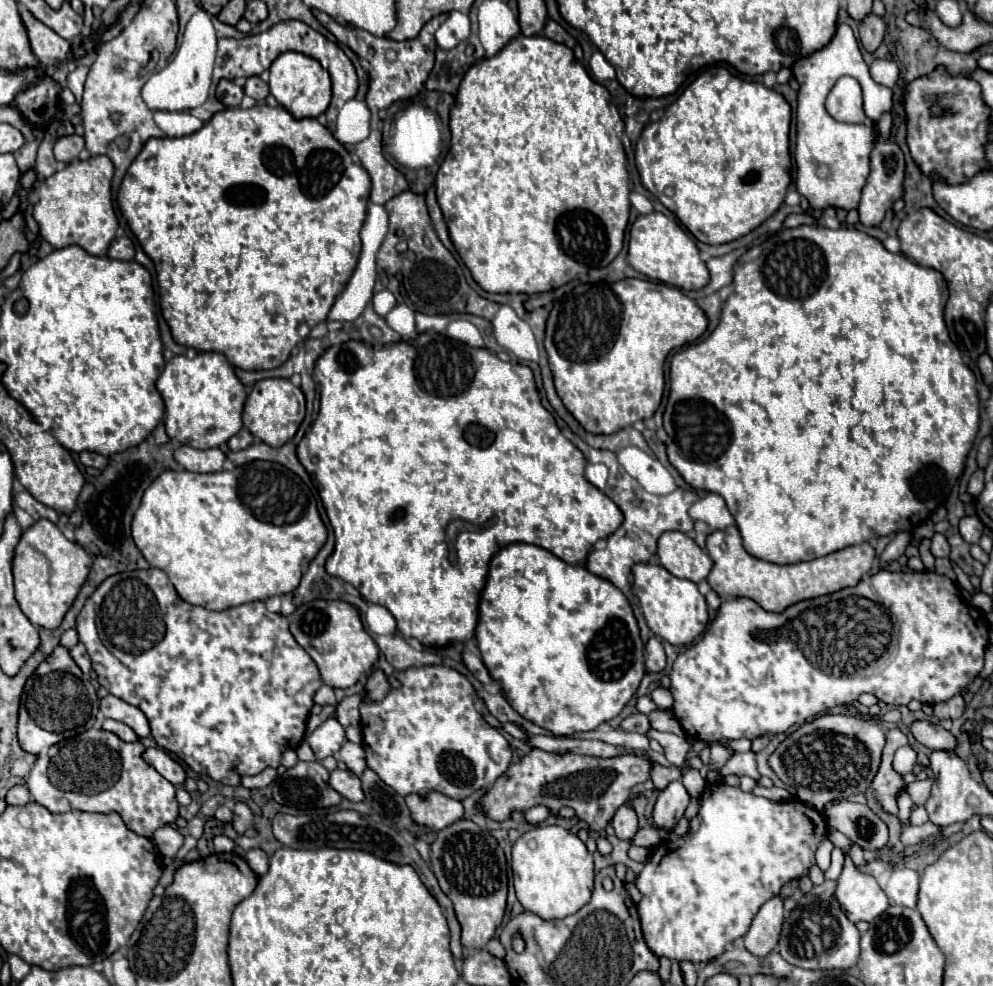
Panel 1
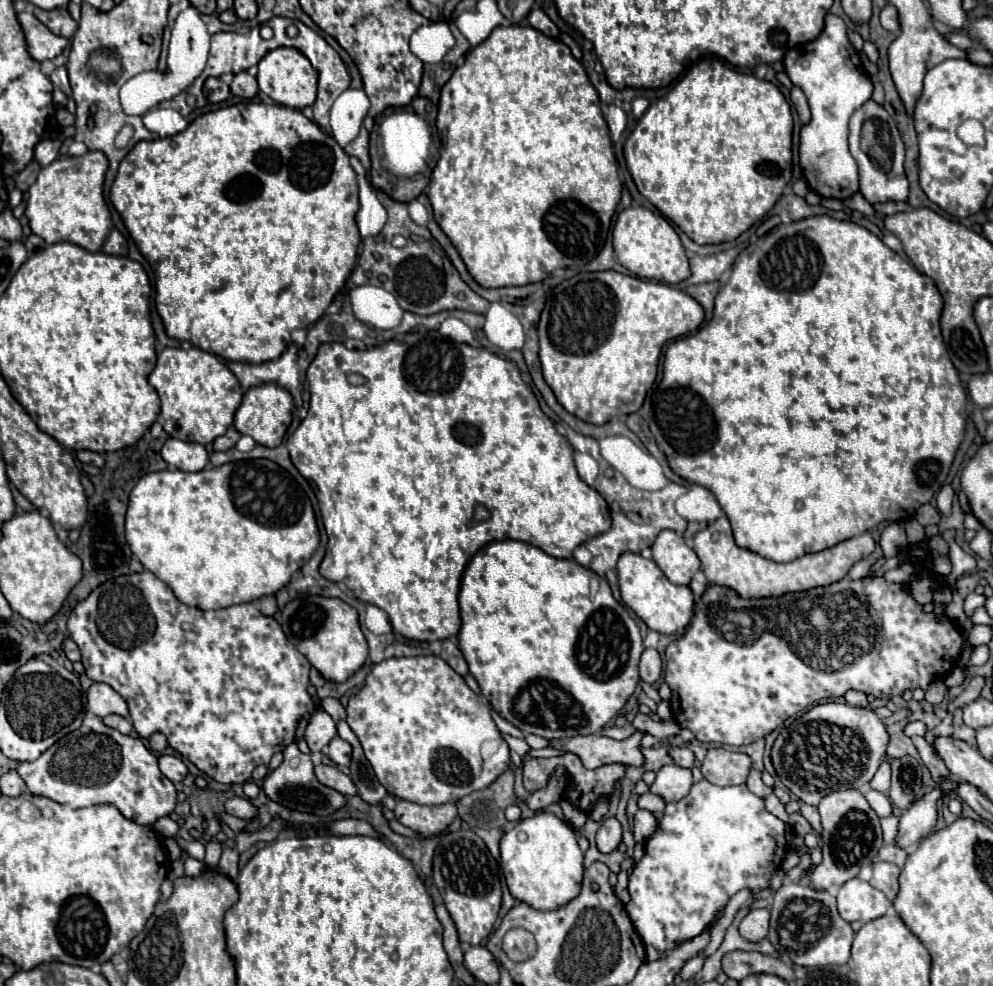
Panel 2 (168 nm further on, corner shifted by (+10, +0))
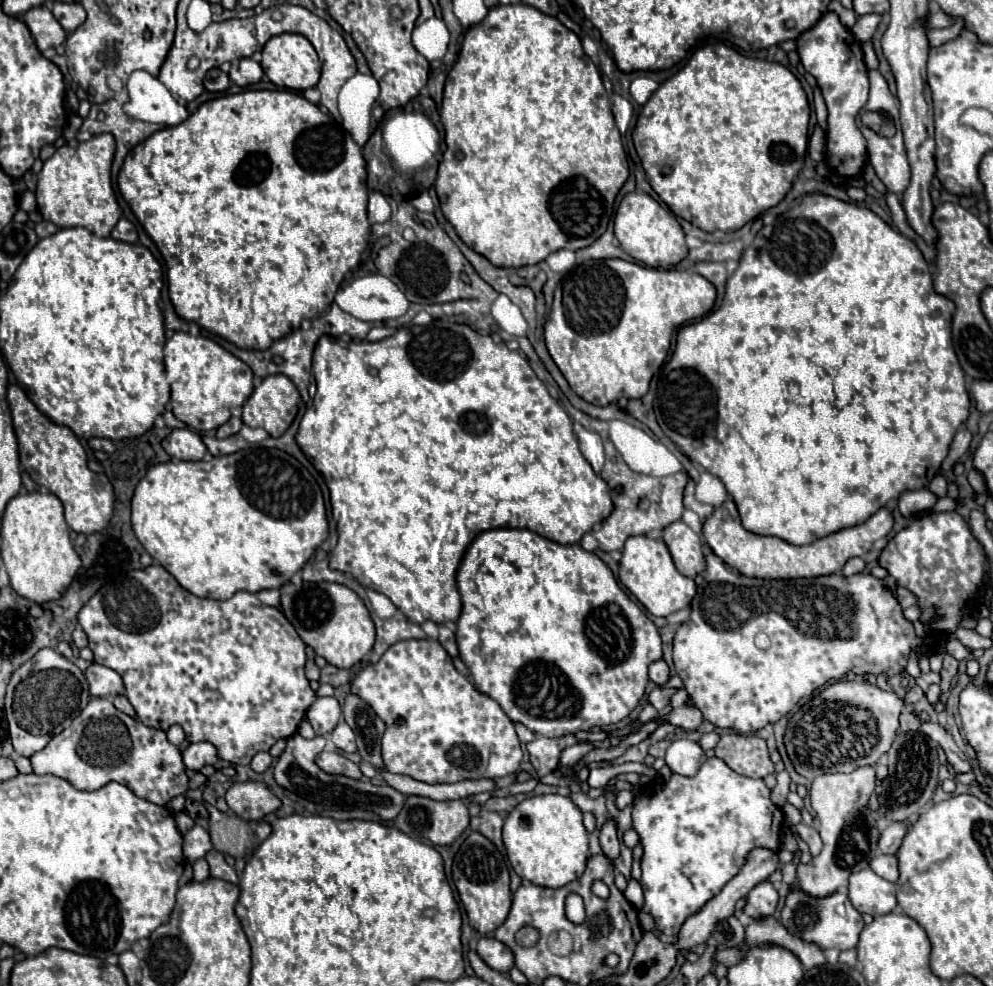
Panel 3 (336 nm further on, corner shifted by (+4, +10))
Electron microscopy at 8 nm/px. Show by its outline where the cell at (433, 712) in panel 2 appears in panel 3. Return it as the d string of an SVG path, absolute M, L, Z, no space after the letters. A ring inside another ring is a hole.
M403 640L393 644L377 664L369 664L355 676L351 692L365 700L387 724L381 750L385 768L393 774L405 774L425 784L451 784L475 778L501 778L517 772L521 764L523 752L509 716L491 696L479 692L469 678L455 670L451 656L437 640ZM399 718L403 724L395 726Z

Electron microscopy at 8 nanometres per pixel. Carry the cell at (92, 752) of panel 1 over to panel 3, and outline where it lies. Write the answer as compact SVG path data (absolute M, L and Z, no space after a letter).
M93 698L69 728L53 736L47 748L31 756L31 764L35 774L59 776L77 790L91 792L109 782L119 782L135 796L159 806L165 806L189 788L181 752L167 740L165 732L119 712L109 698Z

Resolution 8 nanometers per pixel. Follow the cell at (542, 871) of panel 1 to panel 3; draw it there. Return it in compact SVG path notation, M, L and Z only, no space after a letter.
M561 794L531 796L517 804L503 824L503 842L507 848L507 858L519 878L545 888L561 888L577 880L589 858L583 814L571 798Z

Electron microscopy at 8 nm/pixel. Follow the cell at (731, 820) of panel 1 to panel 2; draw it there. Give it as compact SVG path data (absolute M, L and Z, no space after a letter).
M707 780L695 782L695 784L691 786L691 792L689 792L685 798L681 798L679 802L669 802L669 804L665 806L663 816L657 820L657 830L647 838L647 842L645 842L645 856L641 858L641 862L637 862L637 866L633 868L633 872L631 872L631 876L629 876L631 902L625 906L625 910L627 910L627 914L629 914L629 918L631 918L633 926L635 926L635 930L639 932L639 936L643 938L645 944L657 948L659 952L673 950L677 942L689 940L689 938L701 934L709 924L713 924L713 922L721 916L721 912L723 912L725 904L729 902L729 898L731 898L735 892L739 892L741 888L751 888L753 892L759 892L759 890L767 888L767 884L769 884L769 880L771 880L771 874L781 866L781 860L785 858L785 854L787 854L785 824L783 824L779 818L775 818L771 812L765 810L763 798L755 796L753 792L749 792L747 786L727 786L727 788L719 788L719 786L715 786L715 784L707 782Z

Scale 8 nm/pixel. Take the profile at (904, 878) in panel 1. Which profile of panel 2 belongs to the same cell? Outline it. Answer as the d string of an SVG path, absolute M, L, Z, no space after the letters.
M875 862L873 864L873 878L869 880L869 884L877 890L881 890L889 900L895 900L897 892L899 892L899 866L891 864L891 862Z

